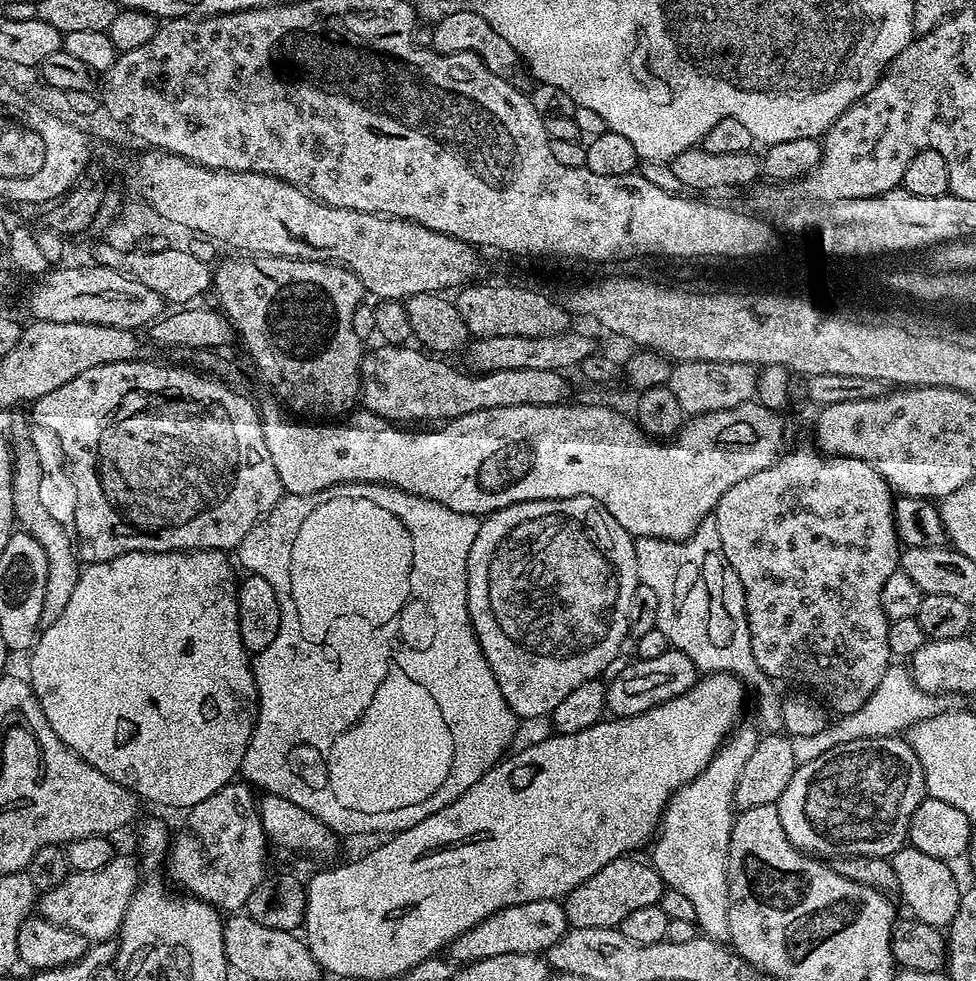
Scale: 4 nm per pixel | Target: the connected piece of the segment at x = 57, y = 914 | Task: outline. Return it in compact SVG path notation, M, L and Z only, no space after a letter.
M113 855L112 860L102 866L102 870L69 871L64 881L54 886L54 890L39 897L39 915L66 930L82 934L89 942L112 940L119 933L120 923L130 906L130 898L141 879L142 872L137 861L135 864L128 856Z

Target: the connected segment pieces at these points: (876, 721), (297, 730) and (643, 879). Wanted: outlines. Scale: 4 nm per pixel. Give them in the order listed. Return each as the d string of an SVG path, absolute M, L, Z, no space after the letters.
M889 667L882 678L882 682L878 682L874 694L870 694L870 698L866 698L866 702L858 710L833 719L828 727L823 728L818 734L791 737L794 746L794 758L797 765L809 764L814 762L814 758L818 758L821 750L827 747L833 748L851 740L894 736L903 733L912 724L922 722L923 719L939 714L942 711L940 700L939 695L923 692L919 686L912 683L912 673L907 667Z
M336 484L333 488L328 488L322 494L306 494L305 496L281 495L280 501L266 513L264 519L258 521L252 527L250 534L246 534L246 538L242 538L238 549L241 564L239 564L239 567L241 569L244 567L243 571L245 573L266 578L266 582L270 582L270 586L274 586L274 594L278 594L278 606L280 607L278 638L274 638L274 642L270 642L270 646L266 646L266 650L259 652L254 660L260 711L256 713L256 725L252 731L252 740L246 746L246 754L242 758L242 766L239 771L239 775L253 789L267 790L273 796L286 798L286 802L294 802L294 806L302 806L302 810L310 810L310 814L323 818L326 826L341 837L364 836L367 832L395 834L406 830L410 826L414 826L418 822L422 822L422 818L430 818L430 814L442 810L442 806L447 801L456 800L462 794L466 794L466 790L470 790L470 786L474 786L474 782L478 782L478 778L482 778L484 772L489 772L493 766L505 759L506 753L513 747L511 744L512 739L516 736L518 718L512 713L510 706L502 698L502 690L498 690L498 682L494 679L494 670L490 670L490 662L486 662L486 654L482 654L482 646L478 642L476 635L472 632L472 623L468 613L468 555L470 554L470 546L474 546L474 538L480 529L480 522L481 517L479 516L458 514L438 502L427 500L421 496L415 496L406 490L397 488L395 484Z
M629 854L614 858L598 874L586 878L567 896L563 897L564 913L573 928L619 928L622 918L641 906L659 904L665 885L647 859L635 860Z

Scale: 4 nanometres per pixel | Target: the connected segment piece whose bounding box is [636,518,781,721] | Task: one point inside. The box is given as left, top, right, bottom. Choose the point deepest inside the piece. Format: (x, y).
(701, 606)

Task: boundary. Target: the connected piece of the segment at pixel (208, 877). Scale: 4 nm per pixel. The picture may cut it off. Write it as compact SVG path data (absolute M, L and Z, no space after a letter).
M233 782L222 786L218 794L202 798L187 809L186 816L188 824L181 826L170 844L171 883L187 895L213 904L221 913L239 913L265 878L264 859L270 849L262 830L257 793L247 783Z

